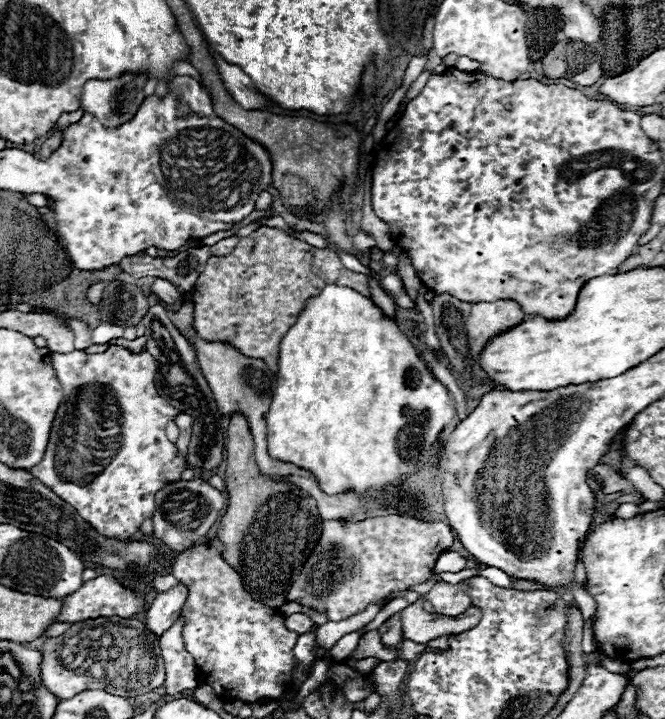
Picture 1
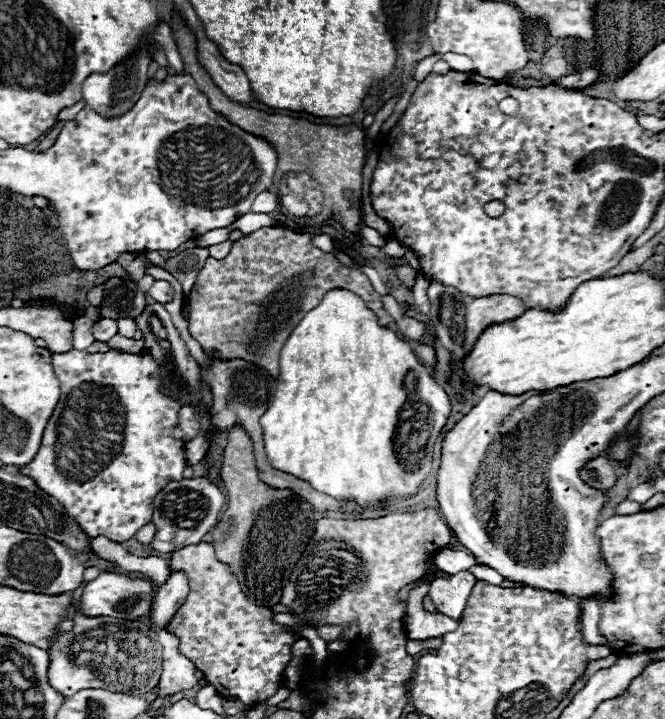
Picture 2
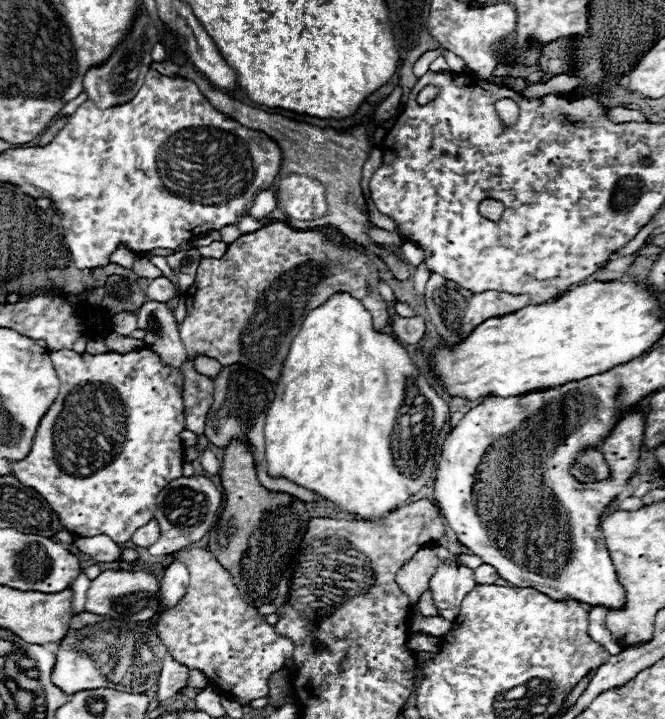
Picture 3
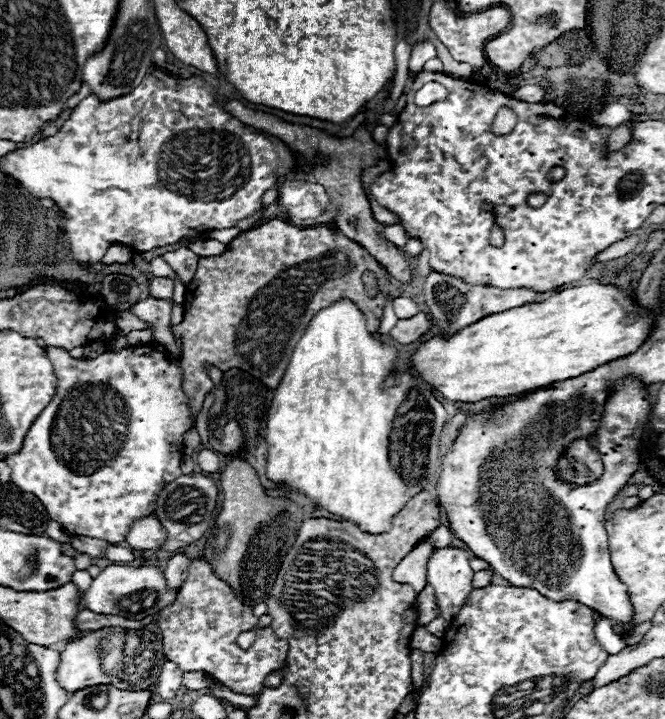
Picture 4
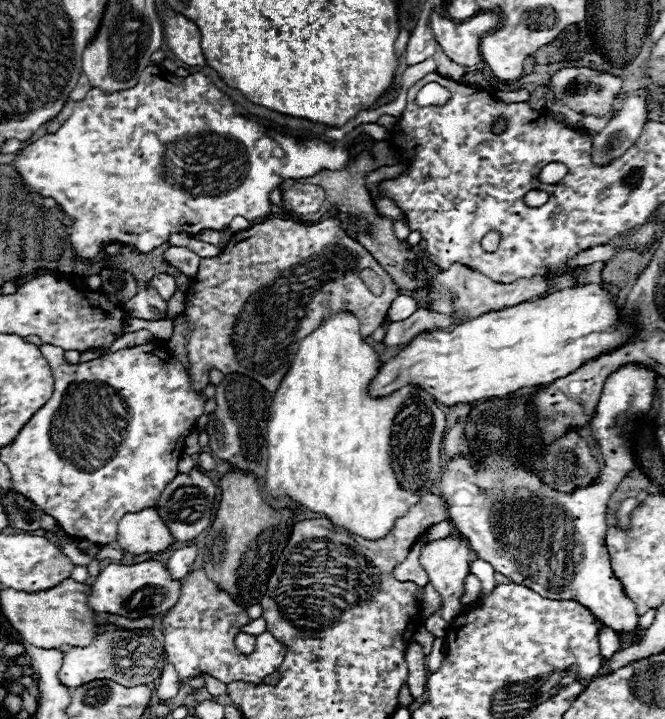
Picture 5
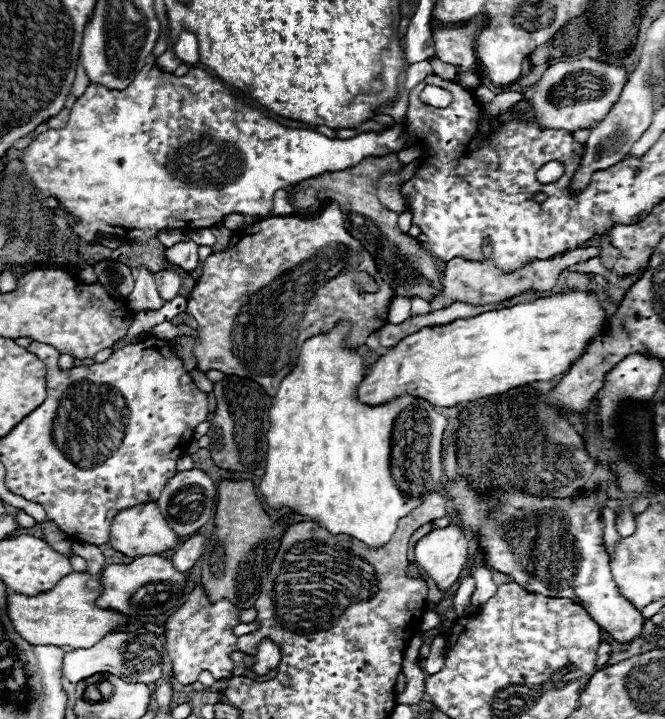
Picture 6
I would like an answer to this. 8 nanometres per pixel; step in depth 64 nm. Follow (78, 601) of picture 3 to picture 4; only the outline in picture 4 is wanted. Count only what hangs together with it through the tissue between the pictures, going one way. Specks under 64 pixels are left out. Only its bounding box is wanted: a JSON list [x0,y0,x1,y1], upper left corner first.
[72,570,92,595]

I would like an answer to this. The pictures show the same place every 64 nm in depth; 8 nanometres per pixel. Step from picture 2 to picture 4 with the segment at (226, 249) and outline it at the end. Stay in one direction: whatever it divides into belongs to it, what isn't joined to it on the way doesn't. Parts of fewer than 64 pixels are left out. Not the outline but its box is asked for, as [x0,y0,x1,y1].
[186,240,226,258]

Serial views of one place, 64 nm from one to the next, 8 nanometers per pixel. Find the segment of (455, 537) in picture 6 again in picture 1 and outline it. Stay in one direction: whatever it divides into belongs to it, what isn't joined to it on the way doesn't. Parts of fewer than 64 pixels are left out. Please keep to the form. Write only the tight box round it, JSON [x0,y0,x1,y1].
[426,582,470,616]

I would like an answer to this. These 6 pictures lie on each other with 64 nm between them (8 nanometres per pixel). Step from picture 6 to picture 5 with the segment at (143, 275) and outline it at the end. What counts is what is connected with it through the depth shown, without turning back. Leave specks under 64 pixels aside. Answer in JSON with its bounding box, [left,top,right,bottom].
[124,284,168,320]

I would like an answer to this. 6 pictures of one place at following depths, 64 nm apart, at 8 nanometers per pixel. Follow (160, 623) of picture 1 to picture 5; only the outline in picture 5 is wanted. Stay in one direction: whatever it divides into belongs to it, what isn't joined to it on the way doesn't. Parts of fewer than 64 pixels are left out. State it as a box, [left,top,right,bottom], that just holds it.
[166,544,198,580]

